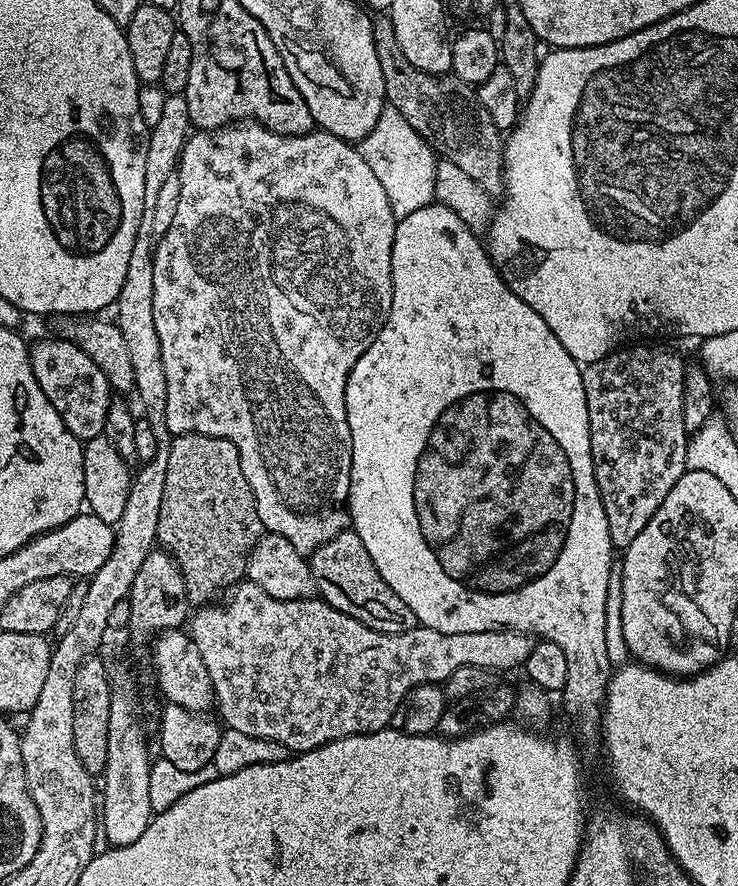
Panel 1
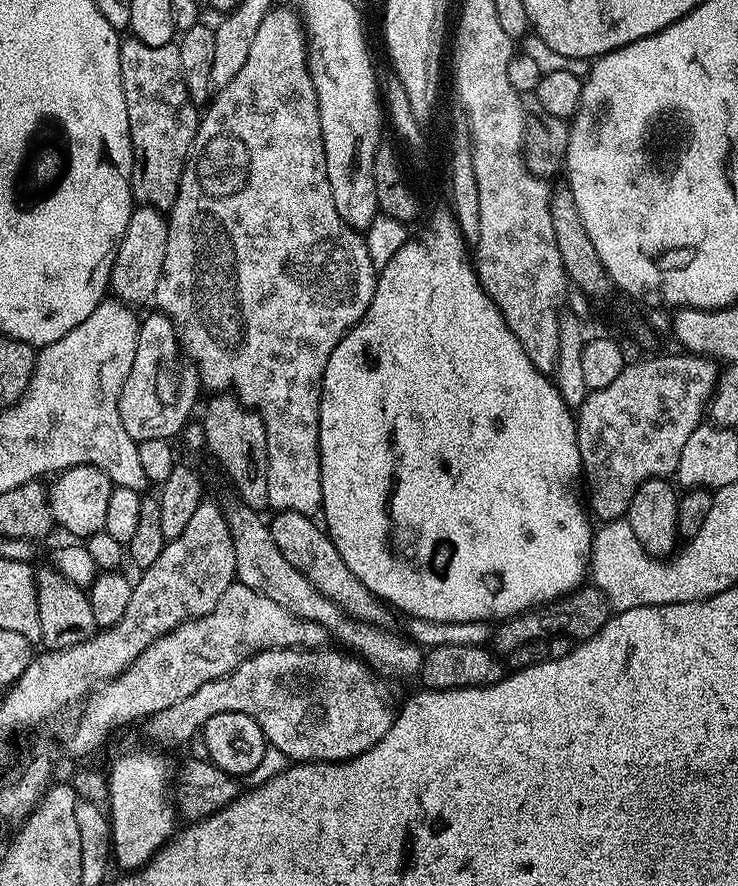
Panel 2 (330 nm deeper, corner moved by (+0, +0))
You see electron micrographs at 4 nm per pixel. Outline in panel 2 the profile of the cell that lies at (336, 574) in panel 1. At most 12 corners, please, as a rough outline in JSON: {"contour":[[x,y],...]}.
{"contour":[[303,512],[270,520],[278,550],[356,620],[387,625],[390,608],[342,562]]}

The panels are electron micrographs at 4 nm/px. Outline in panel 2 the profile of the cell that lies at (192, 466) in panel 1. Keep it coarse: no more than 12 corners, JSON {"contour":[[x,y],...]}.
{"contour":[[235,394],[204,412],[207,451],[240,499],[263,505],[266,426]]}

